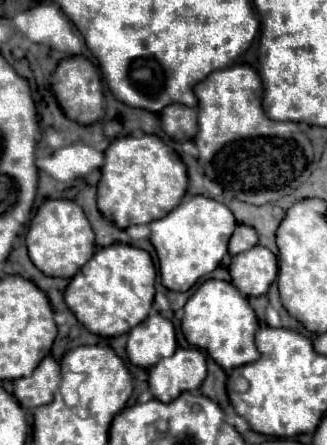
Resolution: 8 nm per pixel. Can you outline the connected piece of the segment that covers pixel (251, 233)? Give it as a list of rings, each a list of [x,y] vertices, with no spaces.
[[[239,224],[229,240],[229,254],[235,256],[235,254],[241,254],[249,248],[253,248],[257,244],[257,232],[245,224]]]

